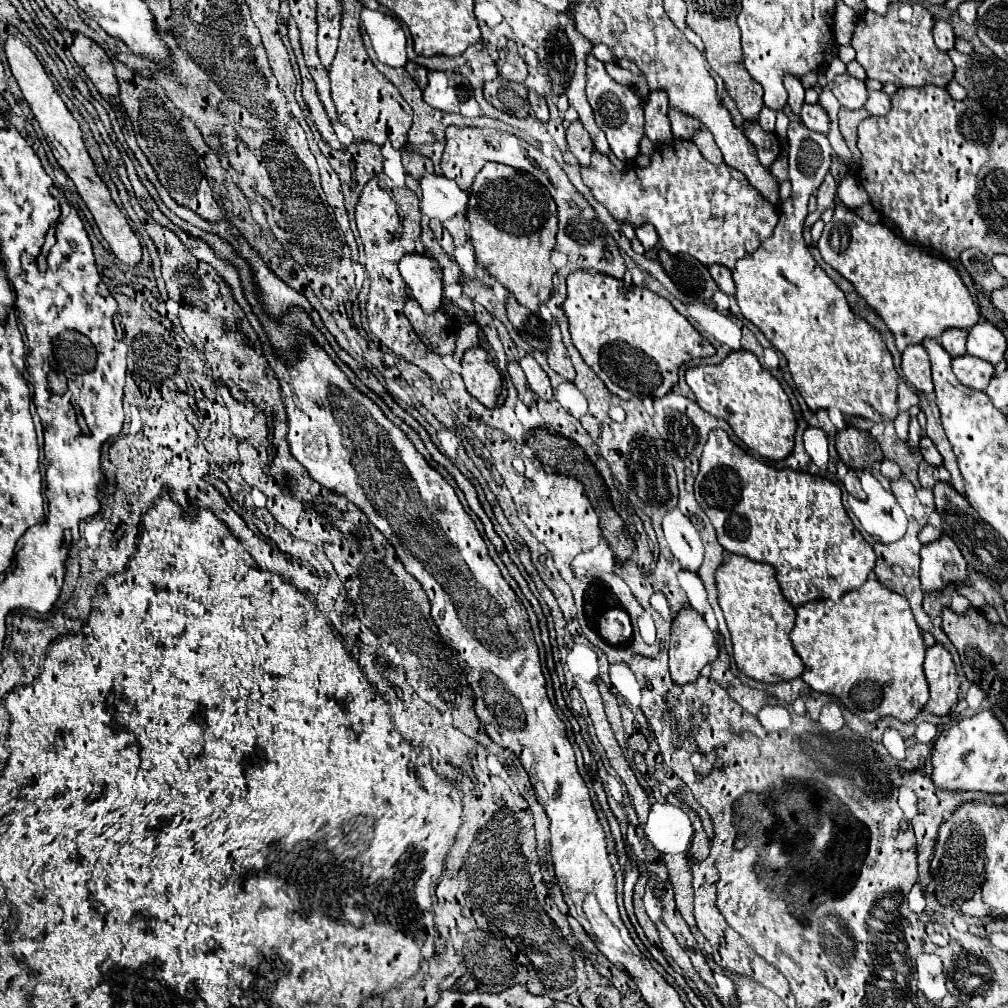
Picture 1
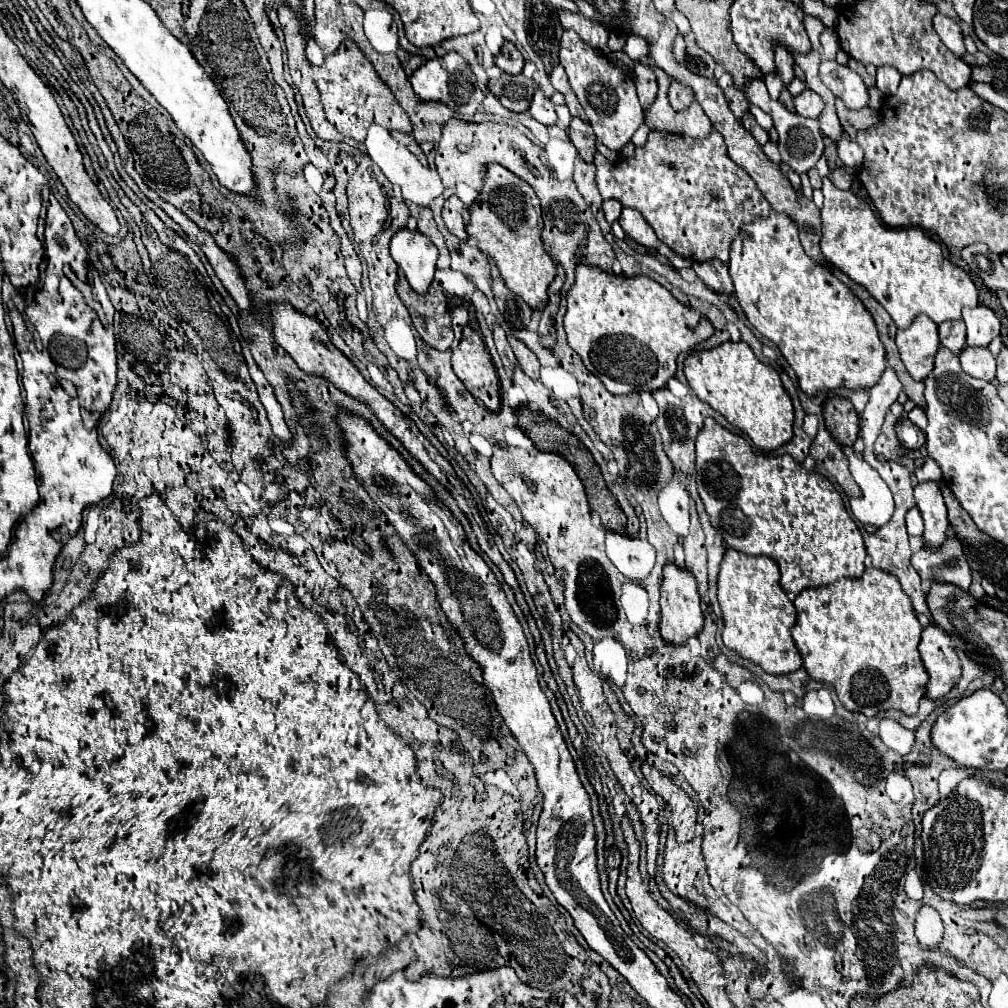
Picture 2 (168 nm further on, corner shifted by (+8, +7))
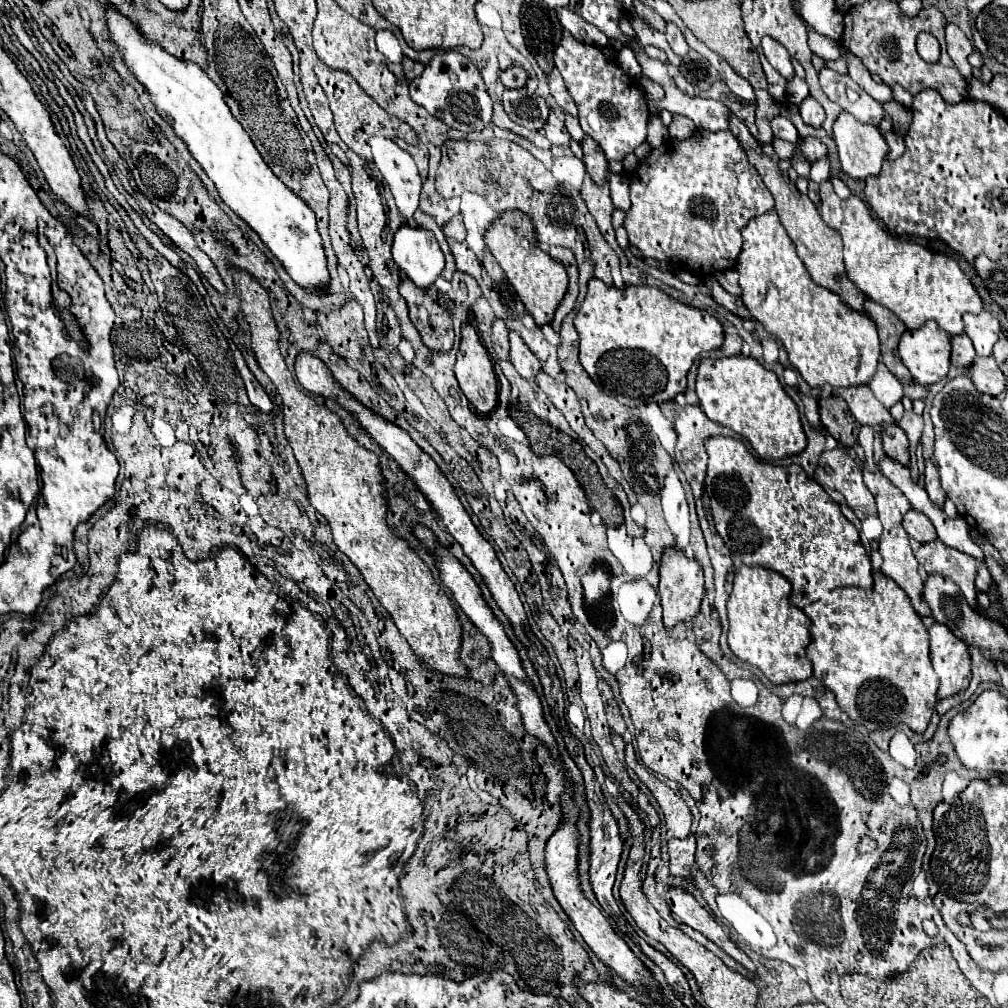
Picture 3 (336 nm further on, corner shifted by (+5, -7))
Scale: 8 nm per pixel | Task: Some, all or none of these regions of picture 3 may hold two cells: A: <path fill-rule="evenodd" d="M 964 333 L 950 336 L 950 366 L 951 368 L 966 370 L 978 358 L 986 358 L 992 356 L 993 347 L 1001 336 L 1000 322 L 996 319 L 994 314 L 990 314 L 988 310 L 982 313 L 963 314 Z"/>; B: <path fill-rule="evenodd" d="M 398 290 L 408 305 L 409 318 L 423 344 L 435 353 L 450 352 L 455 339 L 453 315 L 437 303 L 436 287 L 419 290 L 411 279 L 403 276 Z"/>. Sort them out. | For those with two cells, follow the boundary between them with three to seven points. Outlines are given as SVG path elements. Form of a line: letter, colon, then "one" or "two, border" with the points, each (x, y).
A: two, border (964, 331), (971, 341), (977, 358)
B: one

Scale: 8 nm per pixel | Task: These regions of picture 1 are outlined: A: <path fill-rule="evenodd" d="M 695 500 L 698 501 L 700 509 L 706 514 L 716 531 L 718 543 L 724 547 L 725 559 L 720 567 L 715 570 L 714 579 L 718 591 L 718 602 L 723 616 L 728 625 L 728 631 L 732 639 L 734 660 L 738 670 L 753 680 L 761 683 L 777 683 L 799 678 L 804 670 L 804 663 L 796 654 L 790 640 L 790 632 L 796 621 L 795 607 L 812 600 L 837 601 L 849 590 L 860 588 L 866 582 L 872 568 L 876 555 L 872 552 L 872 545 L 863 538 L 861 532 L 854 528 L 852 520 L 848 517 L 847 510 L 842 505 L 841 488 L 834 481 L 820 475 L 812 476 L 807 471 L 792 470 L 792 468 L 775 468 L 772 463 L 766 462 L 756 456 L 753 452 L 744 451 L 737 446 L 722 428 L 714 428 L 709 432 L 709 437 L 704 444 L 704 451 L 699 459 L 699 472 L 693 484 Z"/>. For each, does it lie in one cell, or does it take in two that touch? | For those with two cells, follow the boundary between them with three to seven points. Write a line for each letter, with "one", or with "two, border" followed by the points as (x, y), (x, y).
A: two, border (726, 553), (738, 553), (754, 561), (767, 563), (775, 571), (781, 593), (794, 607)

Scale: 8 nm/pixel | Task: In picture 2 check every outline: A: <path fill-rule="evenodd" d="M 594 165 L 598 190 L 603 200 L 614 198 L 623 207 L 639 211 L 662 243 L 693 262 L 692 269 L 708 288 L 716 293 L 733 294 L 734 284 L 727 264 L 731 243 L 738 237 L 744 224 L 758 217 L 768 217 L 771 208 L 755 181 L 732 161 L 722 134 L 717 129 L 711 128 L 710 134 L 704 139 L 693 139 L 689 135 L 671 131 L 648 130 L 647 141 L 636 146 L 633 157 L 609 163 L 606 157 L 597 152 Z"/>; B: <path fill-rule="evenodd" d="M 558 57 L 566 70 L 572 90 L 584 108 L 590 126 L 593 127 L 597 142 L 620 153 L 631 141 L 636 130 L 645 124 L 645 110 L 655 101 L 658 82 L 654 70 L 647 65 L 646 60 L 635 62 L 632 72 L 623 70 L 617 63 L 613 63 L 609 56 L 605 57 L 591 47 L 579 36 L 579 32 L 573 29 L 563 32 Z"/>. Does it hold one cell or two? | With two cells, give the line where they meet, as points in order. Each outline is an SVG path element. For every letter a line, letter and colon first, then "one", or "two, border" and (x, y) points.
A: two, border (693, 262), (708, 258), (718, 258), (726, 264)
B: two, border (632, 72), (639, 103), (645, 109)

